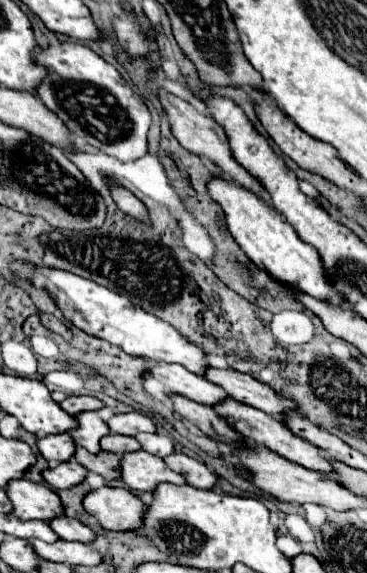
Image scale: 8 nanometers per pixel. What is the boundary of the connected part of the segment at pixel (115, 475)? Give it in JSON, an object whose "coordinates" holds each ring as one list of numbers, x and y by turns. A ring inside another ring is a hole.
{"coordinates":[[76,448,76,454,74,458,84,466,88,468,90,472,96,472,100,474,104,480,118,480,120,478,120,460,122,456,118,454,110,454,110,452,100,452,100,454,90,454,88,450,84,448]]}

